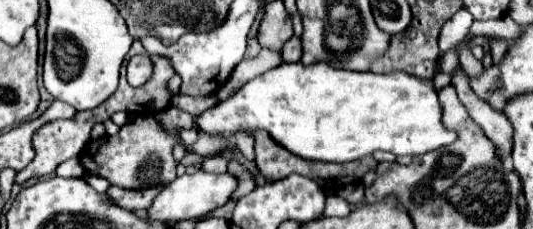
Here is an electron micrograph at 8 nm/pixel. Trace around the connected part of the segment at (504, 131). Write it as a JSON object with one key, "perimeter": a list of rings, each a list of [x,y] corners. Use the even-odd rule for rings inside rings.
{"perimeter":[[[463,70],[453,74],[453,82],[451,84],[455,86],[455,90],[459,94],[459,100],[467,108],[469,116],[483,128],[487,138],[497,146],[499,158],[509,156],[511,154],[511,146],[513,146],[513,126],[507,120],[507,116],[501,110],[491,110],[491,106],[487,106],[487,102],[483,102],[471,90],[467,76],[463,76]]]}

